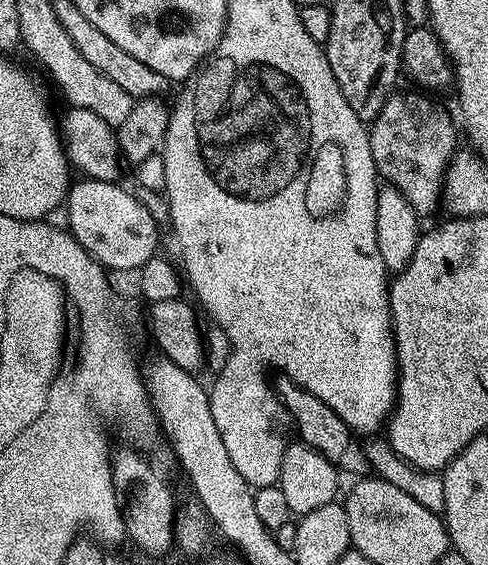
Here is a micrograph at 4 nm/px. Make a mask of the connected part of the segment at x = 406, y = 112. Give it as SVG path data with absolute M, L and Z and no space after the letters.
M394 91L389 94L389 98L385 103L383 103L383 109L379 111L377 118L372 121L368 126L369 131L369 142L371 143L371 159L375 159L375 167L377 168L378 174L382 178L385 177L392 188L398 189L401 194L407 199L407 203L411 203L413 210L419 215L425 215L429 213L433 208L438 208L439 202L441 200L441 187L445 183L445 168L449 165L449 158L453 156L455 150L458 148L459 142L457 142L457 129L453 126L453 117L440 105L437 101L432 101L432 96L426 95L421 91L413 91L417 93L400 93L400 91Z

